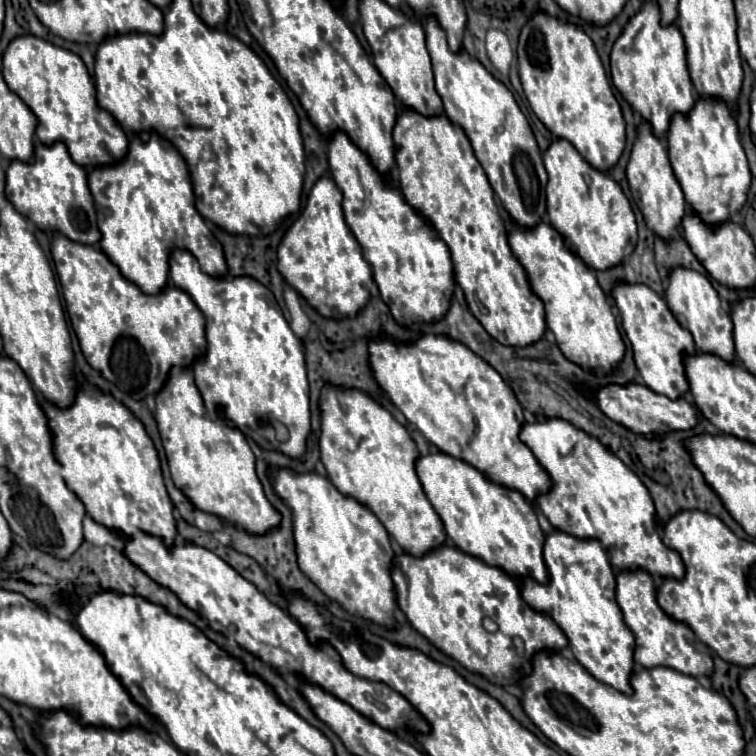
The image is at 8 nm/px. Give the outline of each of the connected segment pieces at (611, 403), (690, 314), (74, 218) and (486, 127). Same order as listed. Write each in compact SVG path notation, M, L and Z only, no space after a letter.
M612 383L612 385L600 387L592 395L594 395L594 403L598 403L598 409L606 417L610 417L616 423L622 423L630 431L640 433L644 437L662 435L670 429L688 431L690 427L696 425L696 409L688 401L684 401L682 397L670 399L666 395L654 393L652 389L648 389L646 385L640 385L640 383L626 383L626 385Z
M674 267L674 271L670 271L664 299L666 299L666 305L670 307L670 311L674 313L674 317L678 319L678 323L692 333L696 349L700 349L704 353L720 355L726 361L734 359L730 315L720 307L718 293L710 285L706 275L702 275L698 271L690 271L688 267Z
M62 141L52 145L34 143L32 161L10 161L6 169L6 197L42 231L58 231L84 245L96 245L100 239L94 201L86 187L86 169L70 159Z
M436 15L426 17L424 31L426 47L432 57L436 91L442 97L444 113L468 135L474 155L484 167L488 181L508 215L522 227L534 227L546 219L546 171L536 137L514 95L464 47L460 47L456 53L450 51L446 33L440 27Z

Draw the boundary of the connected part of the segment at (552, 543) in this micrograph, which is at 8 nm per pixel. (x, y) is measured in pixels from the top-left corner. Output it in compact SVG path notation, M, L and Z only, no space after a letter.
M550 531L544 543L544 563L548 569L548 583L524 577L520 585L522 599L548 613L568 637L572 655L602 683L630 695L628 677L634 669L634 635L626 627L622 611L614 597L614 573L610 559L598 539L578 539L564 531Z

